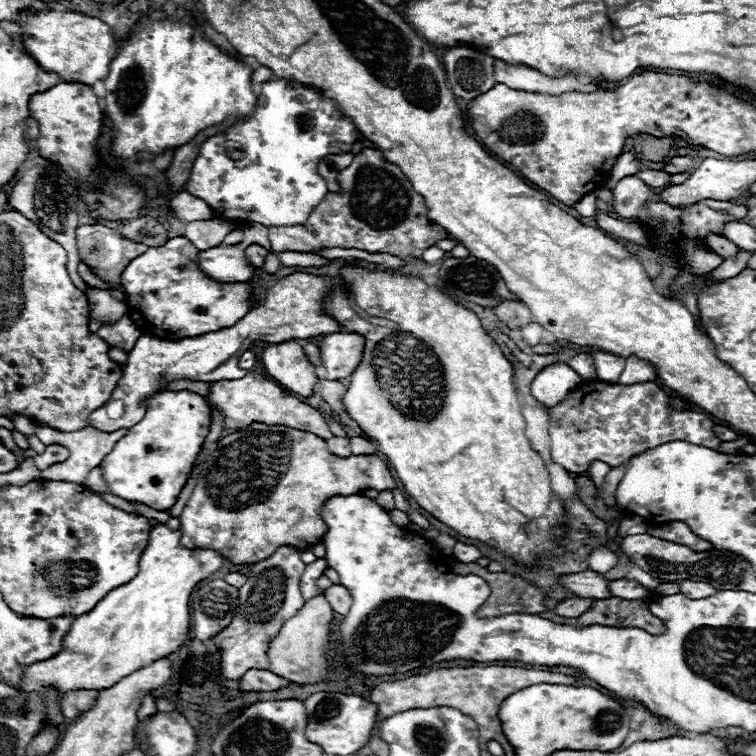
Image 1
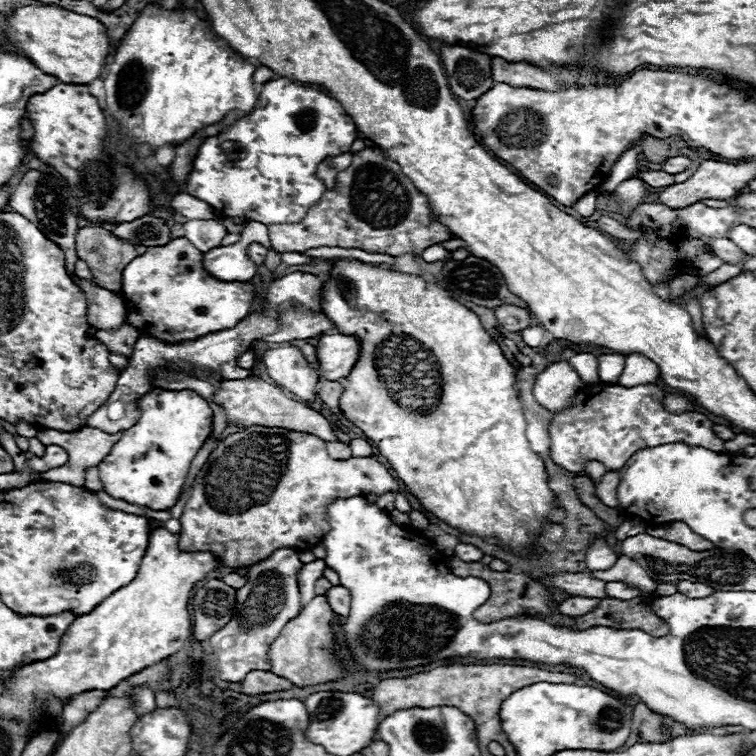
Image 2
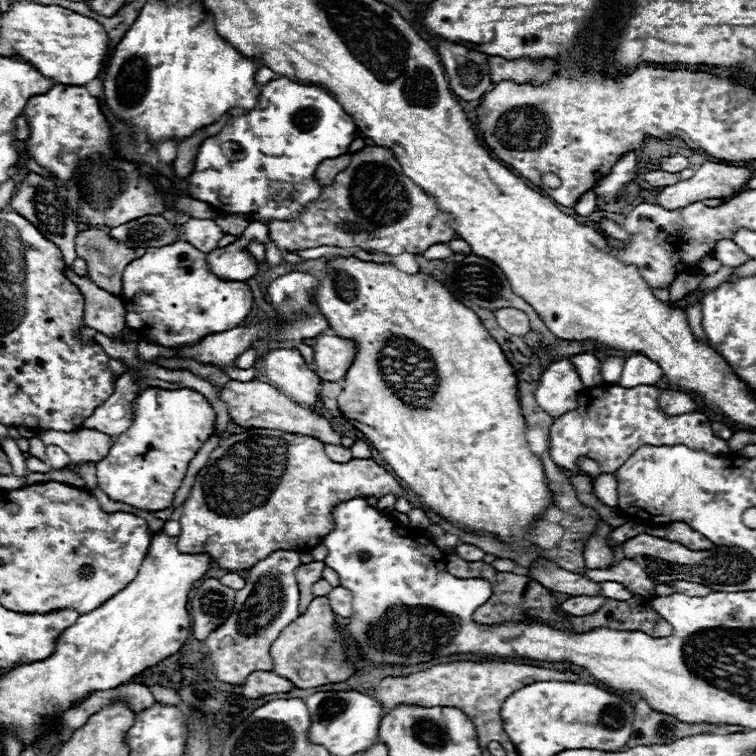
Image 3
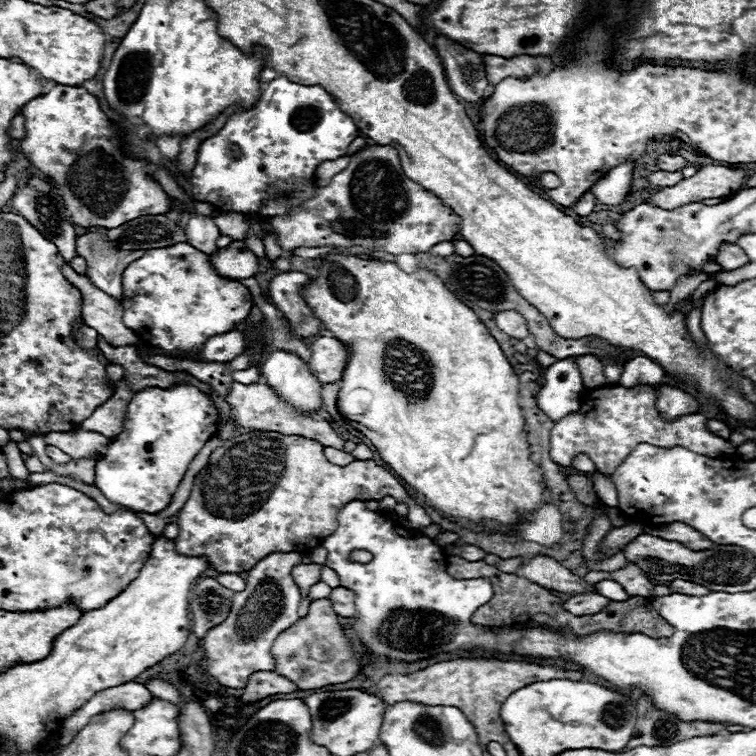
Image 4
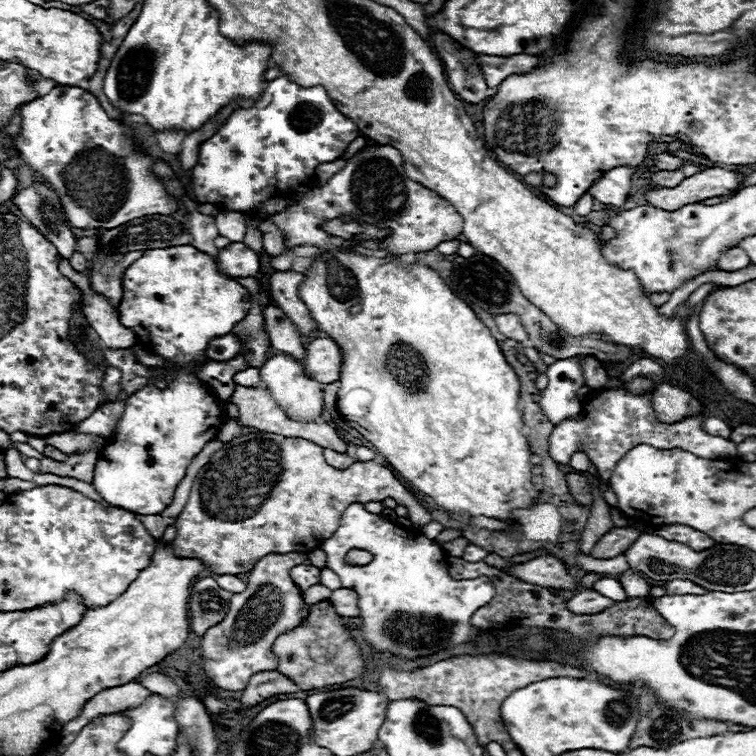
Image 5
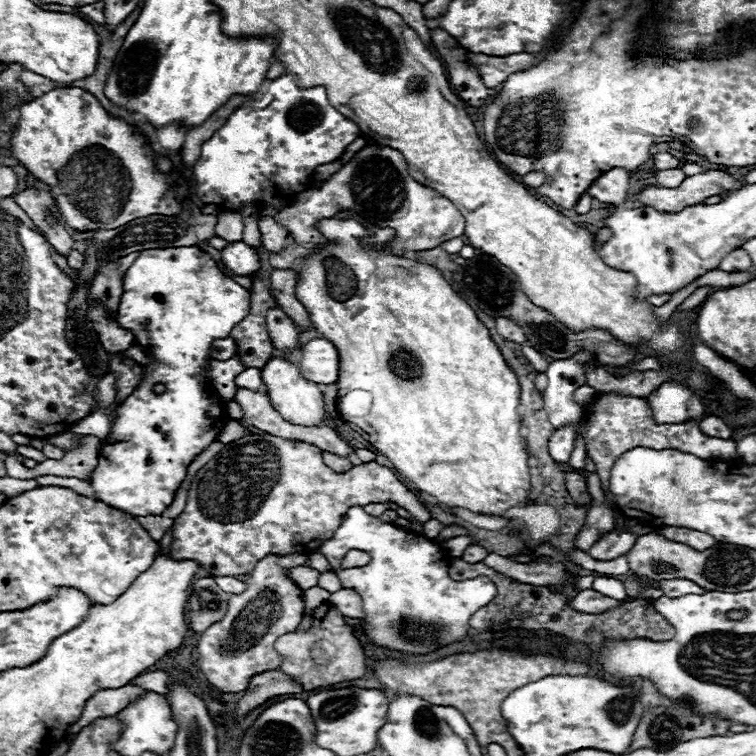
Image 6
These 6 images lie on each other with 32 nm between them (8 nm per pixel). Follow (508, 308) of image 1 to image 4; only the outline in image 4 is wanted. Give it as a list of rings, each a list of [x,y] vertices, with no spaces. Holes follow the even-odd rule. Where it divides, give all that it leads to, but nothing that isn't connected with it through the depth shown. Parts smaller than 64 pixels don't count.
[[[502,310],[502,312],[498,312],[496,314],[496,324],[498,324],[500,330],[504,330],[512,338],[526,338],[528,336],[526,320],[516,310]]]

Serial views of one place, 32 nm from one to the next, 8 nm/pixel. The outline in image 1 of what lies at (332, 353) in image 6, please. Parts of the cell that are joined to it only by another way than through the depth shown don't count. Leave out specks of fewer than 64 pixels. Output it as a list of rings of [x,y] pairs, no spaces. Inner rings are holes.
[[[338,332],[328,334],[322,344],[322,362],[326,368],[328,380],[342,380],[352,376],[358,368],[364,352],[364,336],[356,332]]]

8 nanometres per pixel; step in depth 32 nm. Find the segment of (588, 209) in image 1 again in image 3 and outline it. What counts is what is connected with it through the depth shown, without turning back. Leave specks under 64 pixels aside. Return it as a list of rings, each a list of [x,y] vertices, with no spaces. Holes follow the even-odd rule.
[[[590,190],[590,192],[586,192],[576,204],[574,204],[574,210],[578,212],[578,214],[582,214],[582,216],[590,216],[592,212],[594,212],[594,208],[596,208],[596,194]]]

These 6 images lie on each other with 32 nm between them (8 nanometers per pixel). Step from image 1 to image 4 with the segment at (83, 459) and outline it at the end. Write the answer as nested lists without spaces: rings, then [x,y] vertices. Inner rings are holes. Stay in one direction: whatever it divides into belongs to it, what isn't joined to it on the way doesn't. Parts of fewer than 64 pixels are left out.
[[[74,430],[74,432],[46,432],[42,434],[44,442],[48,446],[58,446],[62,452],[66,452],[70,458],[96,458],[100,460],[108,446],[114,442],[114,438],[108,438],[98,432],[86,432],[86,430]]]

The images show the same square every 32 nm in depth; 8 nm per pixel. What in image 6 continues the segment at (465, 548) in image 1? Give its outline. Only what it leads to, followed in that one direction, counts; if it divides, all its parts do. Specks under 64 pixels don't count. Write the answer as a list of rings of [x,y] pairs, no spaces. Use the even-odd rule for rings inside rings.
[[[470,544],[470,546],[464,550],[464,554],[462,554],[462,558],[464,558],[466,562],[470,562],[470,564],[482,562],[486,556],[488,556],[488,550],[484,550],[484,548],[478,546],[478,544]]]

